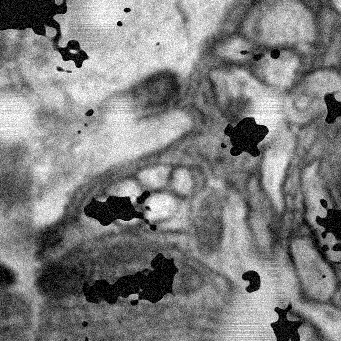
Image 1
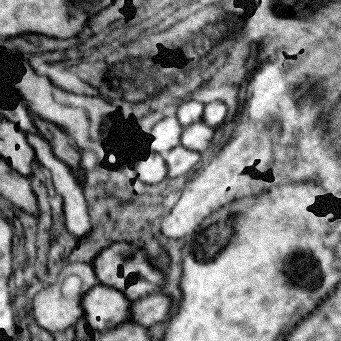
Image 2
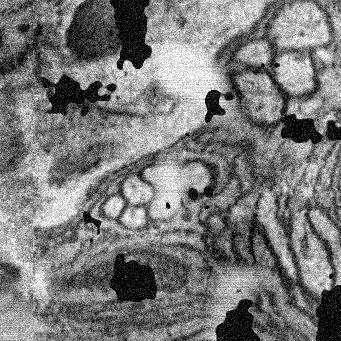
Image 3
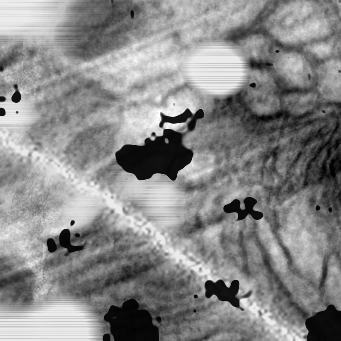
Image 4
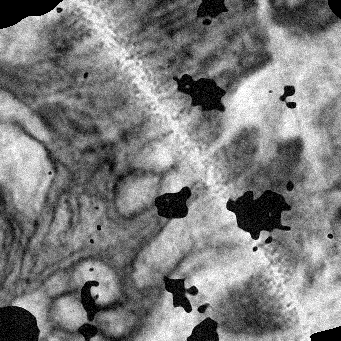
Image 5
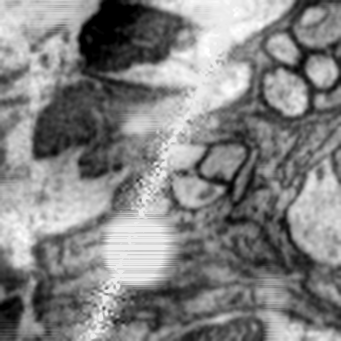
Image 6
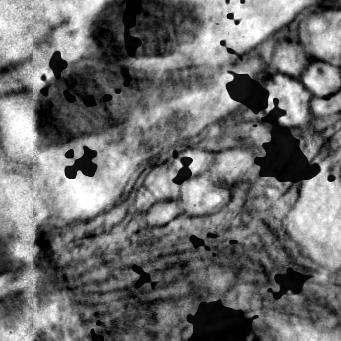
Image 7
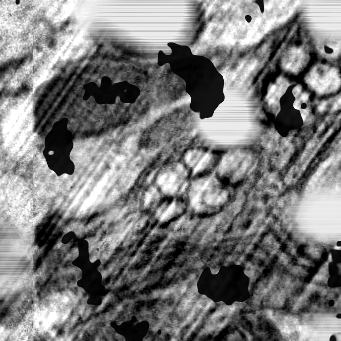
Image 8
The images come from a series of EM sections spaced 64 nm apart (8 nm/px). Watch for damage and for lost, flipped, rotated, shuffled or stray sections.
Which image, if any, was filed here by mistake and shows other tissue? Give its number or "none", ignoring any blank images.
none

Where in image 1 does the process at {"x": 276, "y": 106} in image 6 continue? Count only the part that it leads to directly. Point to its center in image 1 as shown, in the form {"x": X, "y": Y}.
{"x": 232, "y": 81}

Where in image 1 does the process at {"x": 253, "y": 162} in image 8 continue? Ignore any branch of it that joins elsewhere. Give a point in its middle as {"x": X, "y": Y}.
{"x": 183, "y": 180}

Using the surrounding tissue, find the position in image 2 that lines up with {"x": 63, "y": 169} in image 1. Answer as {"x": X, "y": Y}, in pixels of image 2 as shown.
{"x": 270, "y": 129}

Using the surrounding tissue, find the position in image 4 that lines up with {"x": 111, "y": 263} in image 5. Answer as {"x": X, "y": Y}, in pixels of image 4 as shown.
{"x": 248, "y": 105}

